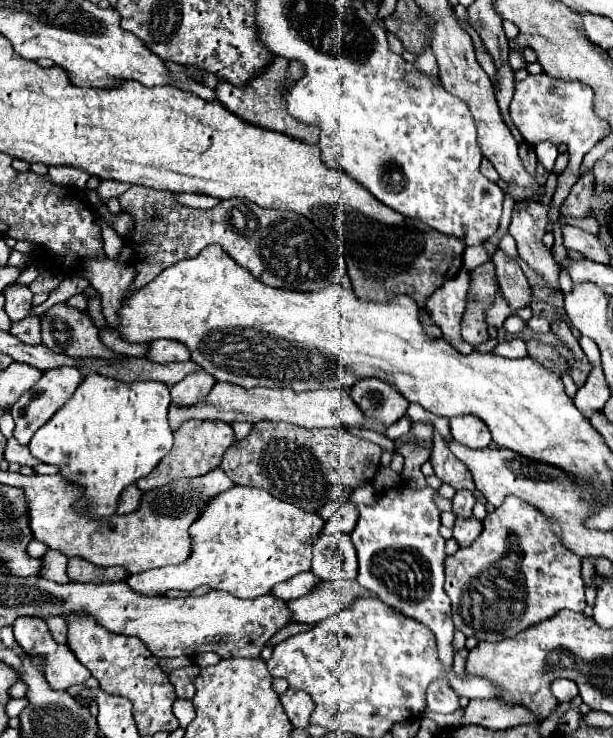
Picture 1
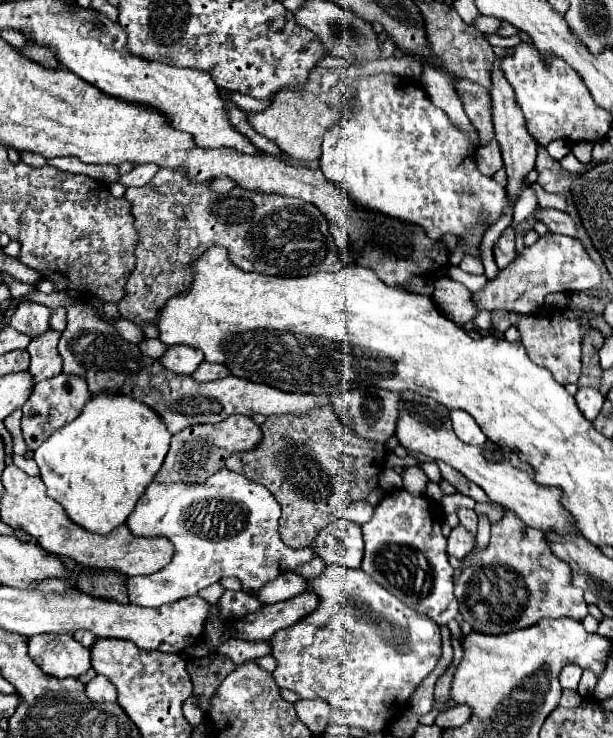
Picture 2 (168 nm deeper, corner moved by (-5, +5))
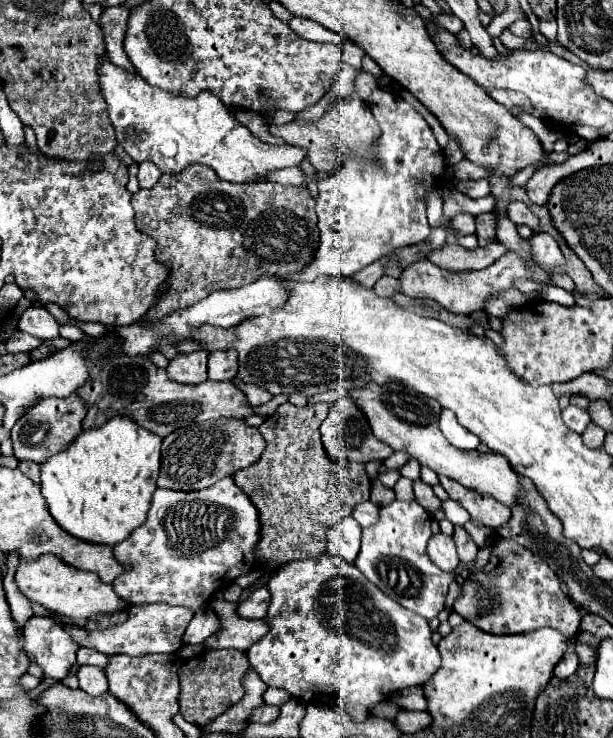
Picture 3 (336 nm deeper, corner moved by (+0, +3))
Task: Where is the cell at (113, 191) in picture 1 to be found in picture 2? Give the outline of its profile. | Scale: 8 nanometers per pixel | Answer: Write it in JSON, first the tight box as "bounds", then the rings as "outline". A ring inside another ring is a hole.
{"bounds":[121,162,159,186],"outline":[[[147,162],[147,164],[139,164],[135,166],[129,174],[123,174],[121,176],[121,182],[125,186],[145,186],[155,174],[157,174],[159,166],[153,164],[153,162]]]}

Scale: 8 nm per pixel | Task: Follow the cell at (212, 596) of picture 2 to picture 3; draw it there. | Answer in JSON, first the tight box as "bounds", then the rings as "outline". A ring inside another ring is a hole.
{"bounds":[204,592,268,652],"outline":[[[216,592],[210,600],[210,606],[216,610],[216,614],[222,620],[222,628],[210,636],[204,646],[210,650],[220,650],[220,648],[234,648],[240,652],[246,652],[250,644],[258,642],[268,628],[266,620],[246,620],[236,614],[236,606],[226,602],[222,592]]]}

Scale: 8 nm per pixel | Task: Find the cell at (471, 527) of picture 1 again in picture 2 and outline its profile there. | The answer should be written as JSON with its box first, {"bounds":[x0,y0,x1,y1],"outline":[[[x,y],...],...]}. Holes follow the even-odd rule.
{"bounds":[447,526,475,560],"outline":[[[457,526],[447,536],[447,554],[457,560],[463,560],[465,554],[473,548],[473,542],[475,542],[475,538],[471,538],[471,534],[467,534],[467,530]]]}

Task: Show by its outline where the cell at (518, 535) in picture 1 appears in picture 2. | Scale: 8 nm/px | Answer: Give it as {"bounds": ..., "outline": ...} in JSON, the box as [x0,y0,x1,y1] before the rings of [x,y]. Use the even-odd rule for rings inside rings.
{"bounds":[455,510,587,634],"outline":[[[509,510],[497,524],[491,526],[489,546],[469,558],[463,558],[461,568],[455,570],[455,598],[459,600],[459,612],[463,620],[469,622],[475,632],[483,634],[505,634],[519,628],[529,628],[541,618],[571,618],[583,622],[587,616],[583,590],[575,590],[569,576],[571,572],[567,570],[567,564],[551,554],[545,534],[541,530],[529,528],[515,512]]]}

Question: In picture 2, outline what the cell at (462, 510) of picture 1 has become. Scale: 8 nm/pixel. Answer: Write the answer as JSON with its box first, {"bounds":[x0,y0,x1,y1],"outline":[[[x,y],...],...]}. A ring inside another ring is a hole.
{"bounds":[457,508,477,536],"outline":[[[461,508],[461,510],[457,512],[457,516],[459,516],[459,520],[461,520],[461,526],[475,536],[475,534],[477,534],[477,514],[475,514],[473,510]]]}

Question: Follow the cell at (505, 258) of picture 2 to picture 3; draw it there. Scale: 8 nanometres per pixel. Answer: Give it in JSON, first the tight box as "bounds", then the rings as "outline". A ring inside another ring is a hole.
{"bounds":[476,212,498,246],"outline":[[[488,212],[488,214],[476,216],[476,236],[478,236],[480,246],[490,246],[490,244],[498,242],[496,226],[498,226],[496,212]]]}

